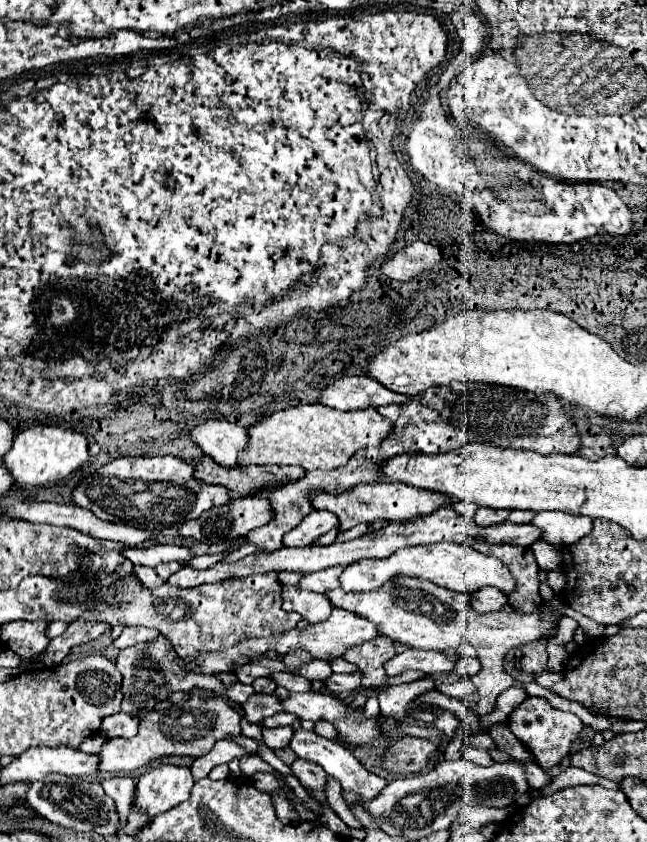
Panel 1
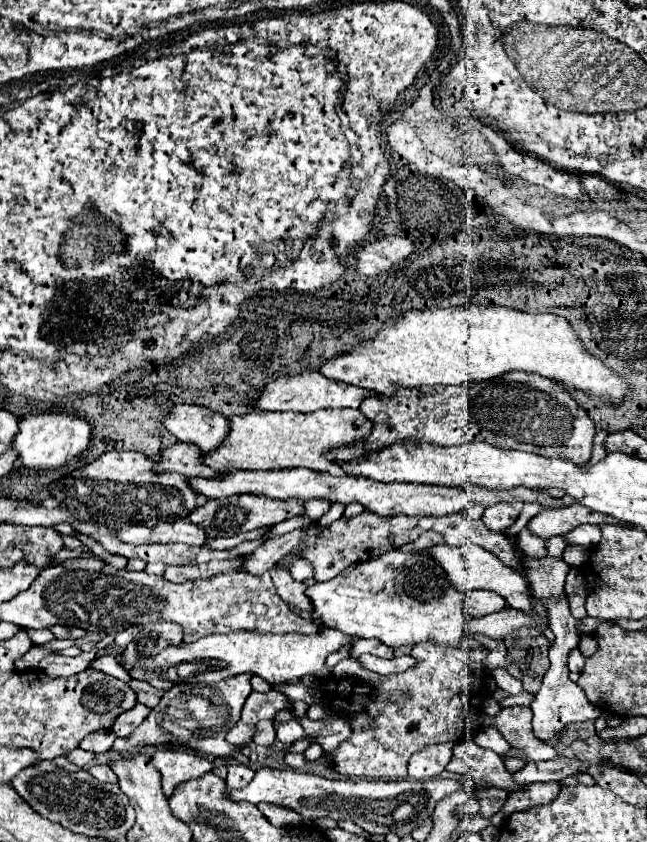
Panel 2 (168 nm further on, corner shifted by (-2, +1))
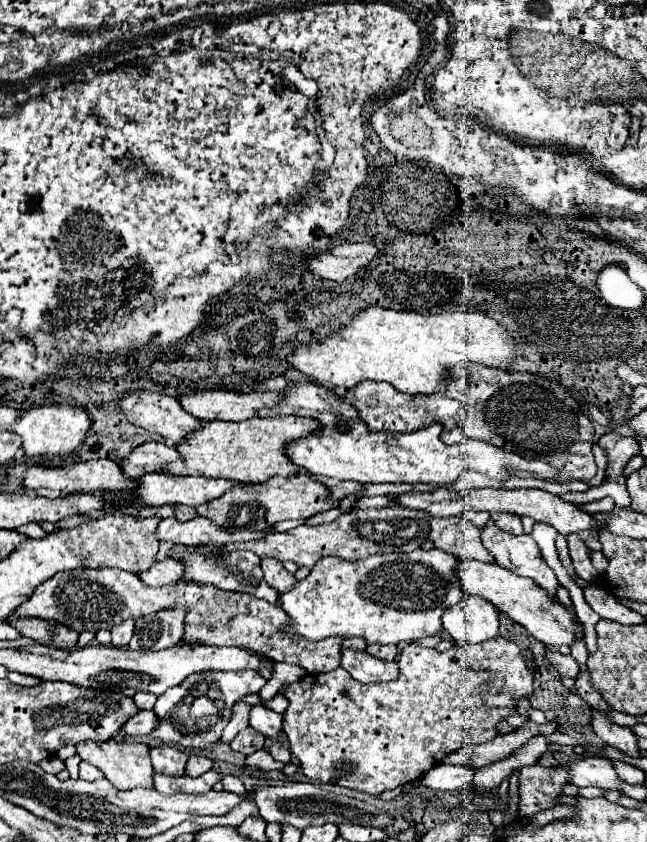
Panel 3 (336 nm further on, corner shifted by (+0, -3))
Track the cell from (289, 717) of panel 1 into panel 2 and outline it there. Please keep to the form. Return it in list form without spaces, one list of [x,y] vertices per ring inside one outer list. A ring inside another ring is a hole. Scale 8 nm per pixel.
[[[261,720],[255,726],[255,734],[251,738],[259,746],[271,746],[275,742],[275,732],[273,732],[273,722],[271,720]]]

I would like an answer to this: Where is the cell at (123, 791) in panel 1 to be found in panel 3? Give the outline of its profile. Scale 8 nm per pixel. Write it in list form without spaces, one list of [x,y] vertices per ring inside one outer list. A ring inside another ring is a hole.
[[[81,762],[81,766],[79,766],[79,778],[93,782],[93,780],[103,778],[103,772],[101,772],[99,768],[95,768],[95,766],[91,766],[91,764],[87,764],[87,762]]]

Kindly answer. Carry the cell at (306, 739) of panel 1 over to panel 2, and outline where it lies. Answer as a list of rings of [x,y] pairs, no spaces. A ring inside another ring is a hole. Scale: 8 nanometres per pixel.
[[[295,718],[289,720],[289,722],[273,720],[273,728],[275,728],[275,734],[277,734],[277,740],[283,742],[283,744],[293,744],[295,740],[303,738],[303,728]]]

